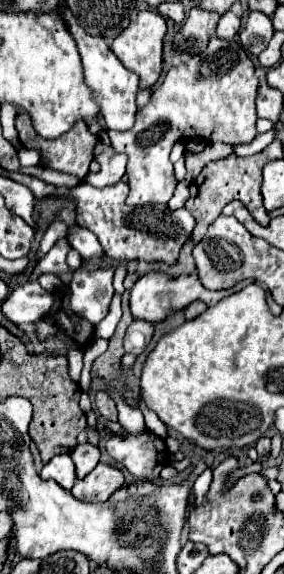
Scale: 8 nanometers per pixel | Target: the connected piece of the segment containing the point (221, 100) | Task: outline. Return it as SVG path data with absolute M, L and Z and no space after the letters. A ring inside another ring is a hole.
M213 37L207 49L195 55L189 63L181 63L171 67L165 75L165 81L155 87L151 101L137 111L137 121L129 131L109 131L111 147L117 153L125 153L129 157L127 163L127 181L129 181L129 197L127 205L145 205L145 203L167 203L177 187L177 177L173 171L173 163L169 159L171 147L175 141L187 141L191 137L201 137L205 141L221 141L227 145L243 145L251 143L257 137L257 113L255 113L255 99L257 99L259 79L255 77L253 61L249 59L247 51L239 45L237 39L219 39Z

